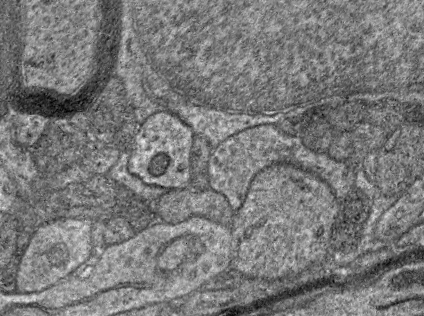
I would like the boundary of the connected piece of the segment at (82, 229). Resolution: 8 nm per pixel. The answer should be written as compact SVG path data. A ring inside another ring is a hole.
M60 218L33 230L30 242L20 258L16 273L16 290L20 293L42 291L72 273L94 252L90 218Z

